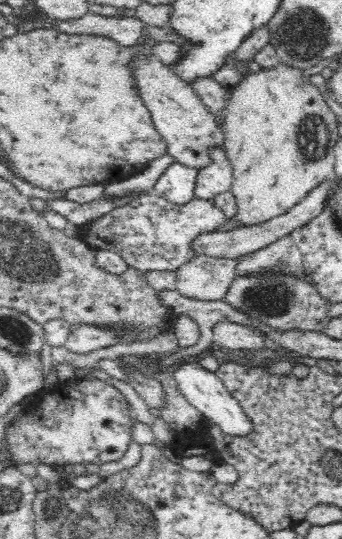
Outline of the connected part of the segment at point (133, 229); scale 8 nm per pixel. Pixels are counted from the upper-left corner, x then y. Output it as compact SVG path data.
M152 192L138 196L131 204L113 209L110 213L90 221L87 225L78 226L76 237L82 239L84 243L95 250L110 250L121 255L129 267L138 270L141 274L148 271L170 271L175 273L181 265L198 256L198 253L193 251L191 243L203 233L216 232L216 229L220 225L223 226L225 222L226 218L222 209L210 200L201 200L195 197L186 205L176 205Z

